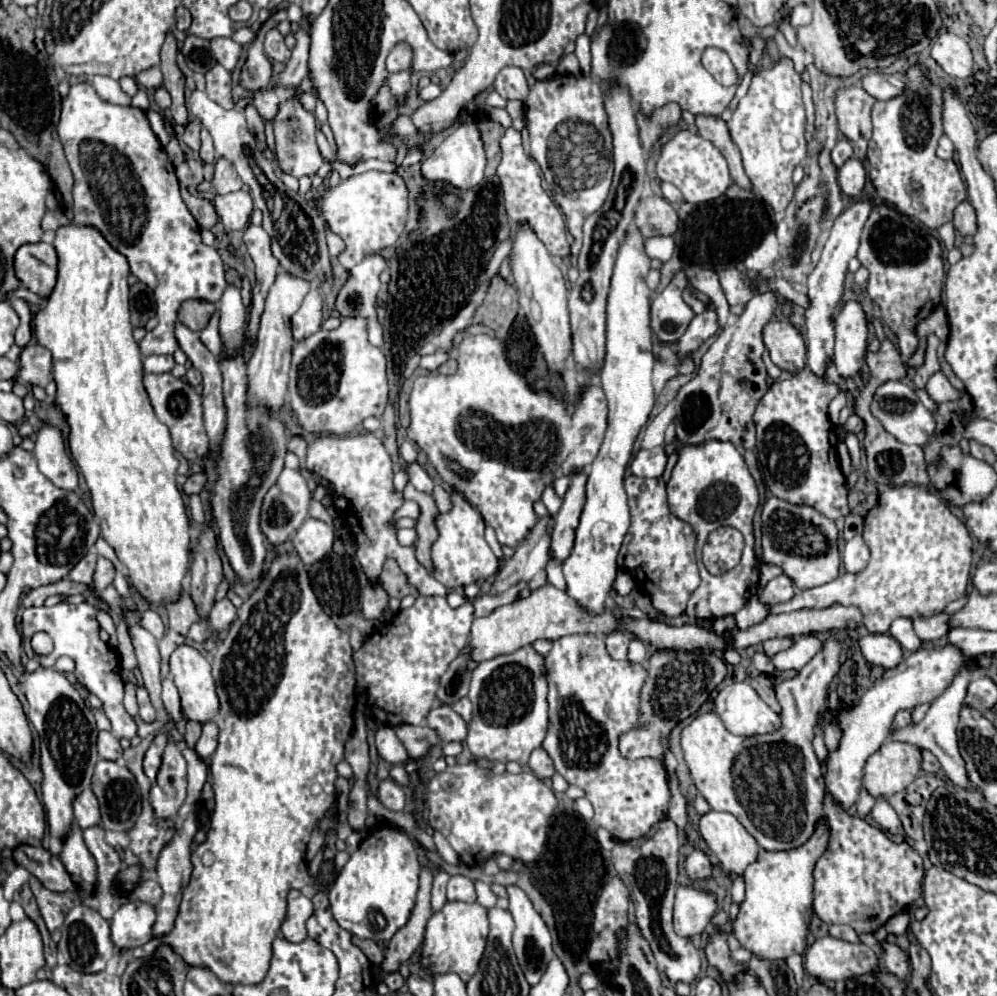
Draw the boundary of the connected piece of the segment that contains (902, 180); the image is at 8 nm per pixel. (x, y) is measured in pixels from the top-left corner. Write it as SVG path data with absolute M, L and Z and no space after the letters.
M918 65L910 67L904 93L890 101L876 101L872 113L874 135L868 143L870 177L876 195L930 229L938 229L952 221L956 205L966 199L966 187L956 163L942 161L936 155L936 143L942 135L940 97L942 89L932 81L926 81Z

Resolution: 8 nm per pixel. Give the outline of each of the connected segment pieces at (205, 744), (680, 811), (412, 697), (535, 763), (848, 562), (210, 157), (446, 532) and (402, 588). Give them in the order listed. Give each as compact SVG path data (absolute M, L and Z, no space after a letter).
M208 721L202 725L202 735L200 735L194 751L202 761L206 761L216 751L216 743L218 743L218 727L214 721Z
M674 773L668 777L668 787L670 787L668 817L676 823L676 827L680 831L682 843L688 843L688 837L686 837L686 821L688 821L688 817L686 817L686 797L682 795L680 785L678 785L678 779L676 779Z
M416 597L410 609L402 609L380 631L372 633L358 651L354 651L356 685L366 691L372 715L388 725L422 725L428 711L436 705L436 689L450 661L466 647L474 607L470 601L452 609L446 597Z
M538 747L534 749L534 753L530 755L530 761L528 761L528 767L540 777L540 779L546 779L546 777L552 777L554 775L554 763L550 759L550 755Z
M862 535L852 537L846 543L846 549L844 549L844 555L842 555L842 561L844 561L846 571L848 573L862 571L868 565L868 559L870 559L870 549L868 549L866 541L862 539Z
M202 129L202 147L200 147L200 159L204 163L214 163L216 161L216 151L214 145L210 141L210 133L206 133L206 129Z
M452 493L452 511L438 515L438 531L440 537L432 545L432 561L434 561L434 577L446 585L448 591L464 587L468 583L476 583L478 579L490 579L498 571L498 559L492 553L490 545L484 539L484 519L482 515L460 495Z
M386 561L384 569L382 569L382 575L380 575L380 585L388 591L390 597L406 597L408 593L410 595L418 595L416 587L408 583L406 575L402 573L402 569L398 567L396 561Z

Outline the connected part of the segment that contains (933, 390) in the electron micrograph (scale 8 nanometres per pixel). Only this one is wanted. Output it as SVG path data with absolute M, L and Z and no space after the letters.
M938 371L938 373L934 373L934 375L930 377L930 381L928 381L928 385L926 385L926 391L928 391L928 395L930 395L936 403L958 401L958 399L964 397L964 391L954 389L954 387L946 381L946 377L944 377L942 371Z

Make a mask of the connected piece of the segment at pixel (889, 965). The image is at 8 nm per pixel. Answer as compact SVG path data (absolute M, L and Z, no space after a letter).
M888 941L882 943L884 955L880 955L880 967L884 971L890 971L902 979L910 975L910 965L908 965L908 953L900 949L898 945L890 945Z

